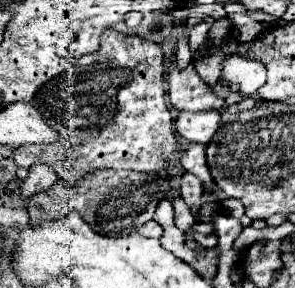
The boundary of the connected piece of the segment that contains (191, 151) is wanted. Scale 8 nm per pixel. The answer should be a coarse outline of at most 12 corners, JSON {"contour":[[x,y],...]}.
{"contour":[[187,144],[179,156],[181,166],[203,180],[211,194],[221,194],[209,180],[205,146]]}

